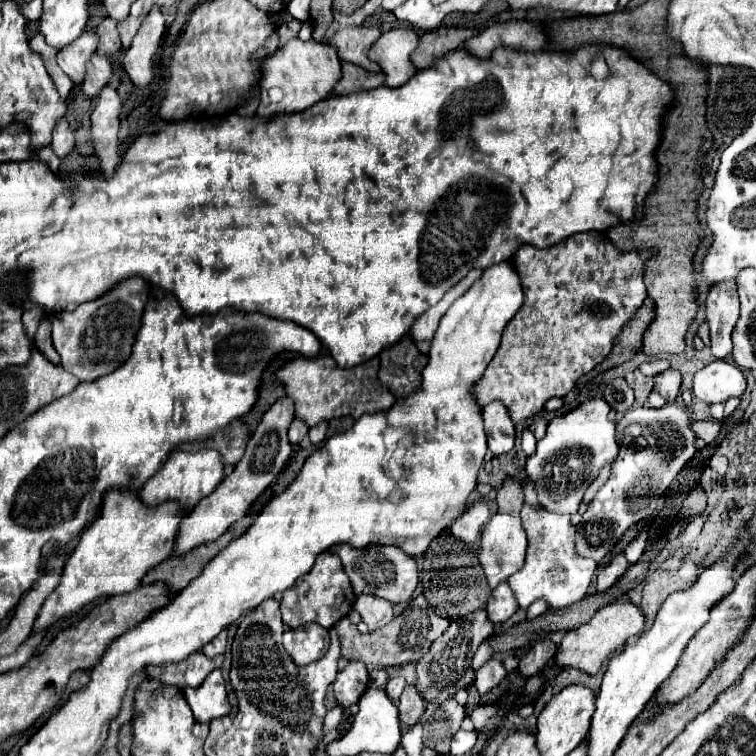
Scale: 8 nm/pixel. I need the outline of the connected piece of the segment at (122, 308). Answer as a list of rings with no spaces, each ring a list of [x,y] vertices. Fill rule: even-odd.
[[[131,276],[115,284],[101,298],[85,302],[73,312],[53,314],[49,318],[53,326],[51,338],[55,350],[61,356],[61,366],[73,376],[77,376],[81,382],[91,382],[119,368],[131,354],[131,346],[141,326],[147,292],[147,282],[139,276]]]

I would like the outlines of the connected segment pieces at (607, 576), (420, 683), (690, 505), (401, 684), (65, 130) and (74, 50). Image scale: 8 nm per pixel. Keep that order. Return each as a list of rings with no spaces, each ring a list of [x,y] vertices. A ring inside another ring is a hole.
[[[623,554],[615,556],[611,564],[597,574],[597,592],[605,592],[609,586],[613,586],[625,574],[627,568],[629,568],[629,562],[625,560],[625,556]]]
[[[477,610],[471,612],[463,618],[451,620],[449,628],[445,630],[445,634],[441,638],[437,638],[429,652],[425,656],[419,658],[417,662],[417,682],[415,688],[421,694],[423,700],[427,702],[435,702],[435,704],[443,704],[445,700],[453,698],[453,694],[461,688],[467,688],[473,684],[475,680],[475,672],[471,666],[471,660],[479,648],[479,644],[483,640],[487,640],[493,634],[493,624],[487,620],[487,612],[485,610]]]
[[[694,489],[686,494],[683,509],[694,513],[702,513],[707,507],[707,495],[704,491]]]
[[[397,676],[397,678],[391,678],[391,680],[387,682],[385,690],[387,690],[387,694],[391,696],[391,700],[399,702],[399,696],[401,696],[401,692],[403,692],[405,686],[407,686],[407,682],[405,682],[401,676]]]
[[[63,118],[63,120],[57,124],[57,128],[53,130],[51,148],[53,148],[53,152],[63,160],[63,158],[67,158],[67,156],[71,154],[73,146],[75,146],[75,134],[73,134],[73,130],[69,128],[69,122]]]
[[[83,32],[71,46],[65,46],[57,54],[57,62],[63,72],[73,80],[73,84],[81,84],[85,78],[85,64],[89,62],[91,54],[97,50],[97,34]]]

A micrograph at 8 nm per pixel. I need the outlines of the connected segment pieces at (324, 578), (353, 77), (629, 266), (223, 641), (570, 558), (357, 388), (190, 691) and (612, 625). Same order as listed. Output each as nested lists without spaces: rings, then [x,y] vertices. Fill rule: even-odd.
[[[323,552],[315,560],[313,570],[309,574],[305,574],[303,578],[299,578],[299,582],[295,582],[295,586],[291,586],[283,592],[281,614],[283,614],[283,622],[289,628],[299,628],[309,622],[317,622],[325,628],[331,628],[343,616],[349,614],[353,604],[355,604],[355,594],[353,594],[349,578],[341,566],[339,556],[331,554],[331,552]]]
[[[343,62],[343,76],[341,80],[335,84],[333,94],[335,96],[345,96],[345,94],[353,94],[353,92],[361,92],[361,90],[373,90],[377,86],[383,84],[383,74],[377,72],[367,72],[355,64],[347,64]]]
[[[579,232],[545,250],[521,246],[513,256],[513,264],[523,280],[525,302],[507,324],[491,366],[487,366],[485,376],[475,386],[479,404],[487,406],[493,400],[501,400],[509,408],[511,420],[517,424],[539,414],[549,398],[569,394],[583,374],[591,372],[607,358],[621,328],[647,298],[643,272],[647,260],[653,256],[655,250],[651,248],[643,252],[619,252],[603,232]]]
[[[223,630],[215,640],[211,640],[203,652],[211,658],[211,656],[217,656],[217,654],[223,654],[225,652],[225,646],[227,646],[227,630]]]
[[[525,504],[521,510],[521,522],[529,538],[527,560],[525,566],[507,580],[519,606],[527,610],[535,600],[543,600],[553,610],[559,610],[579,602],[587,594],[597,562],[577,554],[575,528],[571,526],[571,518],[567,514],[551,514],[547,510],[541,510],[541,506],[531,508]]]
[[[331,356],[319,358],[297,358],[283,366],[277,372],[277,378],[285,384],[285,392],[295,400],[295,416],[303,418],[307,426],[317,426],[319,422],[327,422],[331,418],[353,416],[361,418],[363,414],[375,414],[389,410],[395,404],[395,396],[381,386],[379,378],[379,358],[371,358],[367,364],[359,364],[353,368],[339,368]]]
[[[213,670],[203,686],[199,688],[183,688],[183,694],[193,710],[193,716],[197,722],[211,722],[213,718],[227,716],[231,710],[231,704],[227,700],[227,688],[221,670]]]
[[[621,600],[621,602],[613,602],[613,604],[607,604],[603,606],[587,624],[575,628],[575,630],[569,630],[559,646],[559,652],[557,652],[557,658],[555,662],[561,666],[561,668],[577,668],[581,672],[587,672],[587,674],[597,674],[599,668],[603,666],[603,662],[621,646],[625,646],[625,642],[631,638],[631,636],[637,636],[641,634],[645,628],[645,614],[641,612],[639,606],[635,606],[633,602],[629,600]]]

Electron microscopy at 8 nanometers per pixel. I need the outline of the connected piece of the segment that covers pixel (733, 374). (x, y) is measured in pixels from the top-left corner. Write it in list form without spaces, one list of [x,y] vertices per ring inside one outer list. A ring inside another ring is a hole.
[[[715,360],[695,374],[693,392],[707,404],[725,402],[727,398],[745,392],[745,376],[735,364]]]

